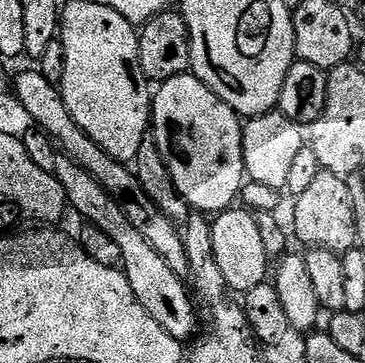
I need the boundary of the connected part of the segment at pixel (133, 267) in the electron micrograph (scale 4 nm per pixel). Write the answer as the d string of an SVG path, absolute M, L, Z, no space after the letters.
M60 154L56 158L54 175L66 194L68 208L76 211L81 216L81 221L102 230L102 234L110 234L110 239L117 244L118 250L122 250L122 271L138 302L146 306L146 314L150 314L150 318L154 318L154 322L158 322L158 326L162 326L162 330L166 330L170 338L181 342L191 341L198 332L198 308L190 295L189 285L178 274L174 274L170 265L156 253L154 246L150 246L150 242L146 242L146 238L142 238L142 234L134 230L134 222L130 222L130 218L122 214L122 206L118 206L118 202L114 202L110 194L106 194L104 187L93 176L86 174L86 170L82 170L82 166L75 164L69 156Z

